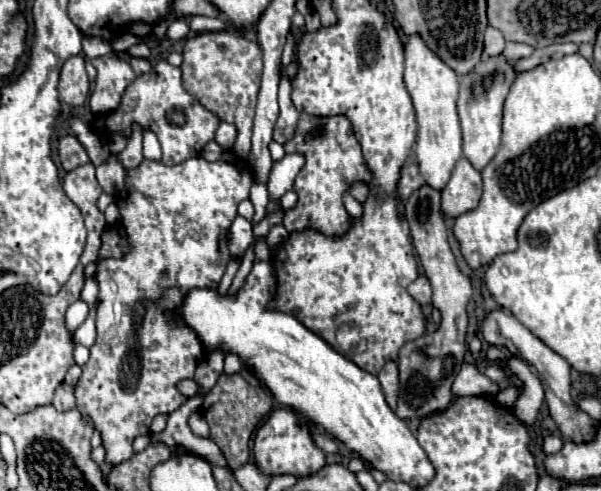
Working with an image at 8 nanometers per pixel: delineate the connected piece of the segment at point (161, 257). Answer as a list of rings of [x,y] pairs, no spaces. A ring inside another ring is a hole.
[[[223,152],[223,156],[217,160],[217,162],[207,162],[205,158],[201,156],[195,156],[195,158],[189,158],[185,160],[183,164],[175,164],[175,166],[167,166],[167,164],[161,164],[157,160],[143,160],[137,168],[127,170],[127,180],[122,191],[118,192],[115,196],[115,203],[119,206],[119,212],[121,212],[121,224],[127,232],[127,242],[129,242],[129,250],[121,256],[119,259],[113,260],[101,260],[99,266],[97,266],[97,282],[99,282],[99,306],[97,306],[97,340],[95,344],[91,346],[91,356],[87,360],[87,364],[83,366],[83,374],[79,378],[79,382],[75,384],[75,398],[77,398],[77,410],[83,412],[83,414],[89,414],[95,422],[95,430],[101,432],[101,440],[103,440],[103,448],[107,452],[105,460],[107,464],[121,464],[125,460],[129,460],[133,456],[133,440],[135,436],[139,434],[147,434],[149,432],[149,426],[153,422],[153,418],[157,414],[171,414],[173,410],[177,410],[181,404],[187,402],[187,396],[183,396],[179,390],[177,390],[177,382],[181,380],[187,380],[187,378],[193,378],[195,374],[195,368],[197,368],[197,358],[203,358],[205,356],[205,350],[199,342],[199,338],[187,328],[183,326],[181,322],[177,320],[169,320],[165,314],[167,312],[173,312],[179,304],[181,304],[181,296],[191,290],[191,288],[203,288],[203,286],[209,286],[209,288],[215,288],[221,278],[223,278],[223,272],[225,272],[225,264],[227,264],[227,256],[225,256],[225,236],[229,232],[229,226],[231,222],[237,218],[237,206],[241,200],[249,198],[249,188],[253,184],[253,174],[249,172],[247,168],[247,162],[243,158],[237,158],[233,152]],[[167,288],[177,288],[181,294],[163,294]]]

